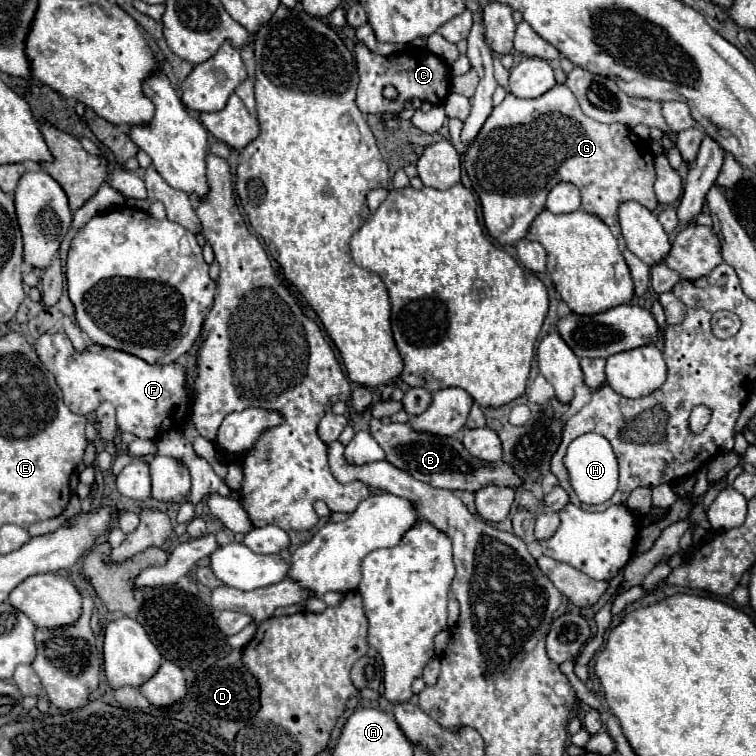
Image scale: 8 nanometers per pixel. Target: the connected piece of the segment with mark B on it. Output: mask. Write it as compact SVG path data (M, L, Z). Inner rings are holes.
M378 419L370 421L370 433L378 441L378 445L386 453L386 461L402 471L408 471L414 479L428 483L432 487L450 489L450 491L480 491L486 485L504 485L504 487L520 487L520 477L512 471L512 465L506 461L488 463L472 457L468 449L456 437L440 437L428 435L426 431L416 431L406 423L390 423L382 425Z

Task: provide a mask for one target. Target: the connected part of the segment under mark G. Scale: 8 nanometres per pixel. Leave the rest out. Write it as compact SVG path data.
M566 85L552 87L552 91L546 91L540 95L540 99L520 99L508 93L504 101L494 107L478 137L472 141L464 159L464 167L474 191L480 197L486 229L502 245L514 245L526 237L530 223L546 209L548 191L556 183L576 185L582 193L582 209L596 215L612 229L618 227L616 211L620 203L636 201L650 211L658 207L658 199L654 195L654 155L648 141L640 139L630 127L624 127L622 123L598 123L586 117Z

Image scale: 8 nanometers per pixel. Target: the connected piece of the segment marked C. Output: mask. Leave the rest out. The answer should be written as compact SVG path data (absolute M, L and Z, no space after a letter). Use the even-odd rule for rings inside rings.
M356 43L356 69L360 75L356 105L366 115L384 115L384 113L398 113L404 109L406 101L420 99L430 105L444 105L450 93L450 67L428 49L406 49L394 55L378 55L372 53L364 43ZM384 85L394 85L398 89L396 101L386 101L382 97Z

